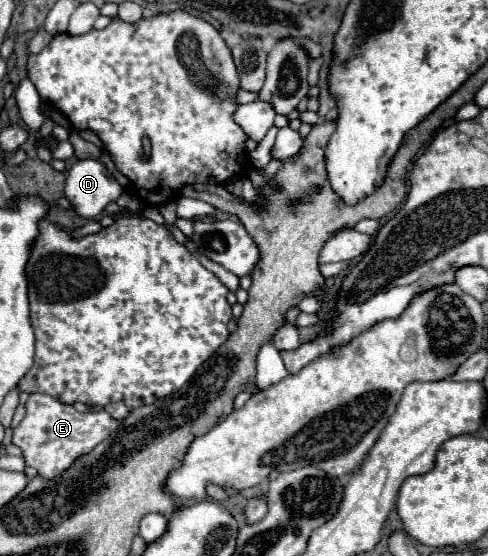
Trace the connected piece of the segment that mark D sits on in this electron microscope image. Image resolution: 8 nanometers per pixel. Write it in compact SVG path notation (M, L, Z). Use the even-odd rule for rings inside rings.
M78 160L66 178L66 198L84 218L98 216L110 202L118 200L122 186L106 172L100 160Z

